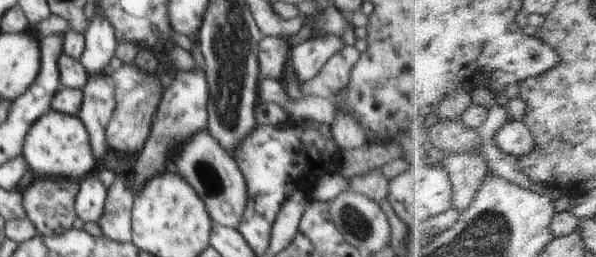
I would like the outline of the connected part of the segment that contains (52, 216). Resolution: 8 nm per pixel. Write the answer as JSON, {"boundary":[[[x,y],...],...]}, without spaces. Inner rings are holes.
{"boundary":[[[35,177],[33,182],[21,191],[22,205],[27,218],[34,224],[38,233],[46,237],[54,237],[72,229],[77,217],[75,199],[79,185],[66,178]]]}

